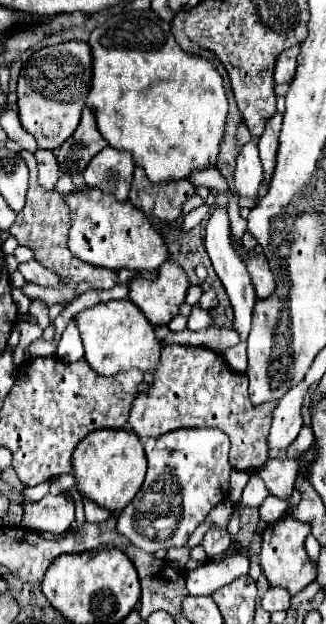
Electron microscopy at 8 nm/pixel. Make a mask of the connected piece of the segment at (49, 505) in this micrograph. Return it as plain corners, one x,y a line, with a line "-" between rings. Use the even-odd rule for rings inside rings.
45,495
41,501
23,503
21,525
33,531
47,531
53,535
65,533
75,519
73,503
65,495

